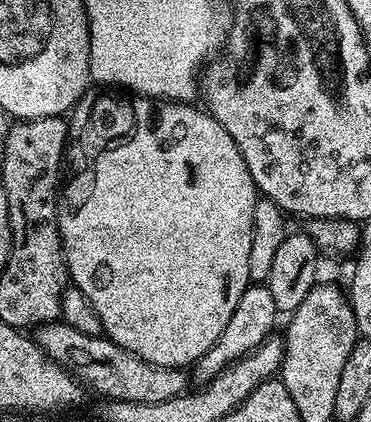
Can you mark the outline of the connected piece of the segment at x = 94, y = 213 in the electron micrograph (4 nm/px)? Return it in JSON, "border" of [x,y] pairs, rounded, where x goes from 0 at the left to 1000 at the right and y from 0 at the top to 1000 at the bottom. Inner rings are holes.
{"border":[[[243,223],[218,227],[183,275],[175,367],[183,372],[183,408],[186,417],[191,408],[191,417],[189,429],[183,429],[183,417],[162,455],[156,543],[167,566],[167,611],[178,628],[186,671],[197,680],[216,685],[226,697],[226,706],[237,706],[237,716],[248,716],[248,735],[259,735],[259,744],[270,744],[270,763],[275,765],[283,803],[299,806],[305,815],[345,829],[356,839],[367,839],[402,863],[442,867],[445,872],[499,874],[504,867],[531,863],[534,851],[577,818],[582,801],[593,801],[593,791],[604,791],[604,773],[615,773],[615,754],[625,754],[625,735],[636,735],[636,716],[647,716],[647,697],[658,697],[658,687],[674,680],[679,671],[668,649],[668,602],[679,595],[679,507],[685,505],[690,479],[701,472],[701,457],[685,441],[679,412],[668,403],[668,393],[625,327],[625,318],[615,318],[615,308],[604,308],[604,299],[593,299],[593,289],[582,289],[582,280],[569,275],[563,263],[544,258],[542,265],[539,258],[520,256],[526,249],[512,242],[418,242],[404,232],[361,232],[353,246],[326,246],[318,237],[283,237],[275,227],[264,227],[251,237],[248,227]]]}

